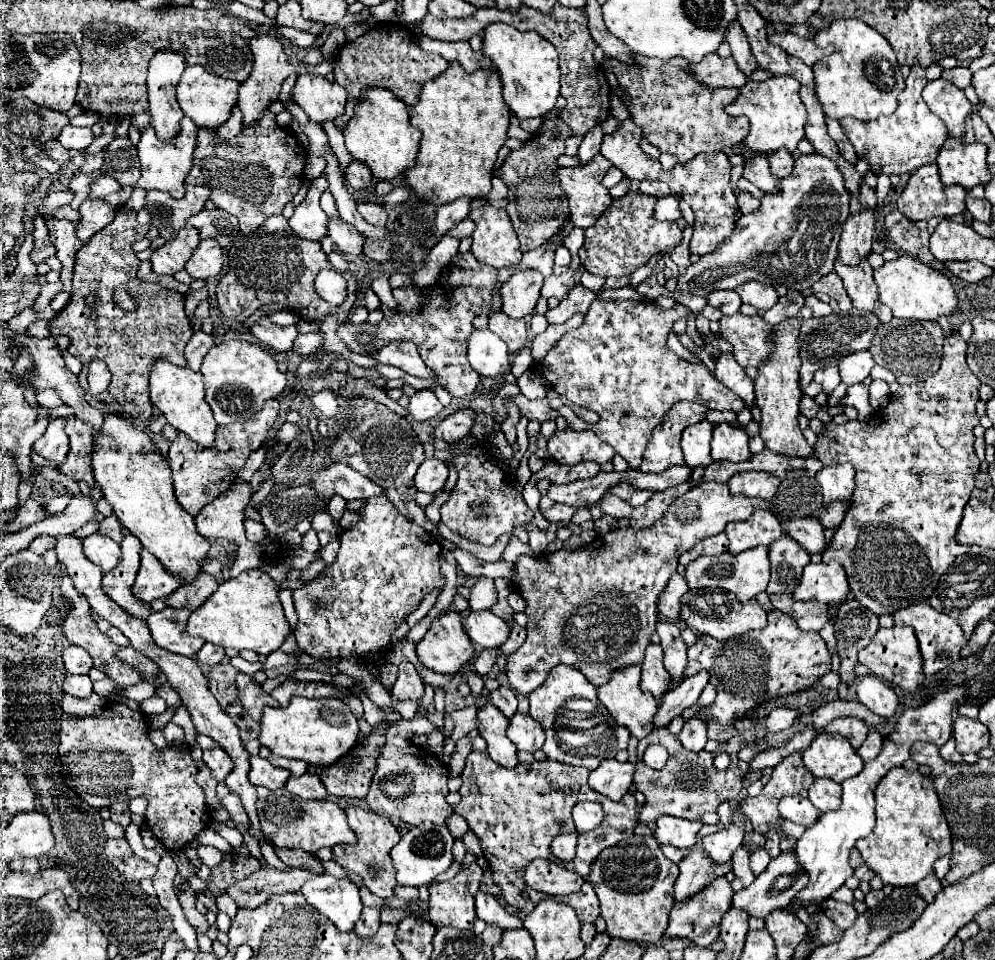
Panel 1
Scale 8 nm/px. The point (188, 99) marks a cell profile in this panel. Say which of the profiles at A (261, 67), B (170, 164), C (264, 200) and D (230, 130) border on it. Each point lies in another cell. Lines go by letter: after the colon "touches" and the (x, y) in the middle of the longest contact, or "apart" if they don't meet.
A: touches (237, 93)
B: touches (191, 121)
C: touches (207, 127)
D: touches (227, 118)

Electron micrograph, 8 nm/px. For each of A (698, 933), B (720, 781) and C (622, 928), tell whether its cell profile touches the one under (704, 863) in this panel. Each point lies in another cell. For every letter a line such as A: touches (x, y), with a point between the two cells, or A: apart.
A: touches (700, 891)
B: apart
C: touches (675, 882)

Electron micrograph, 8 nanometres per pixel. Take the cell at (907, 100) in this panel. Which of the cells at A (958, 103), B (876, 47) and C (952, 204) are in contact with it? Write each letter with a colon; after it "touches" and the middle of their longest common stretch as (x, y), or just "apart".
A: touches (931, 109)
B: touches (880, 115)
C: touches (922, 165)

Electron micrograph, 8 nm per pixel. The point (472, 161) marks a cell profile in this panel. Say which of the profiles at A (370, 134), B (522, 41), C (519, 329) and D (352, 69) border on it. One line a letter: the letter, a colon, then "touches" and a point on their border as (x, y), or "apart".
A: touches (419, 140)
B: touches (502, 90)
C: apart
D: touches (425, 83)

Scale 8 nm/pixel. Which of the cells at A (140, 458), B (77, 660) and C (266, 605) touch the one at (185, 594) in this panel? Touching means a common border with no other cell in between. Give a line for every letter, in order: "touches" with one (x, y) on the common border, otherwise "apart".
A: touches (192, 579)
B: apart
C: touches (205, 600)

